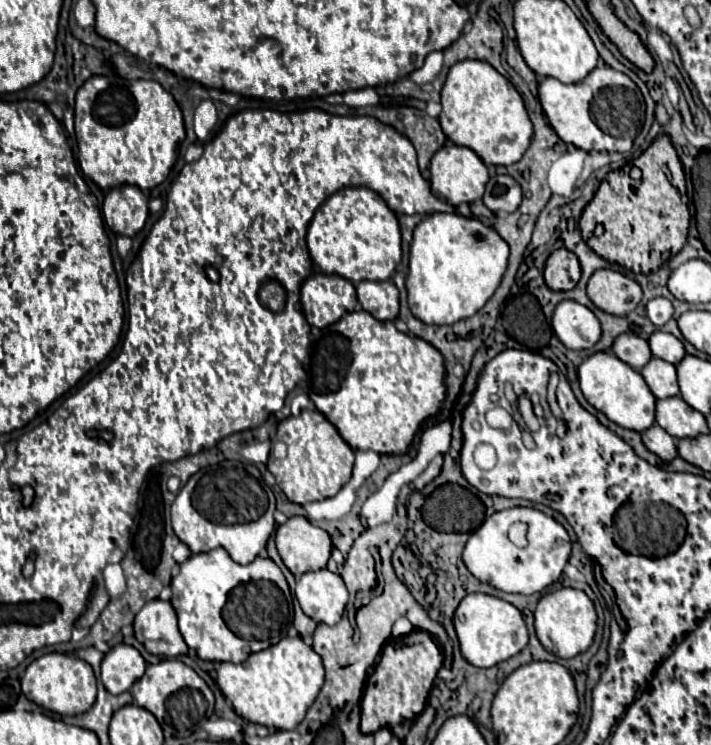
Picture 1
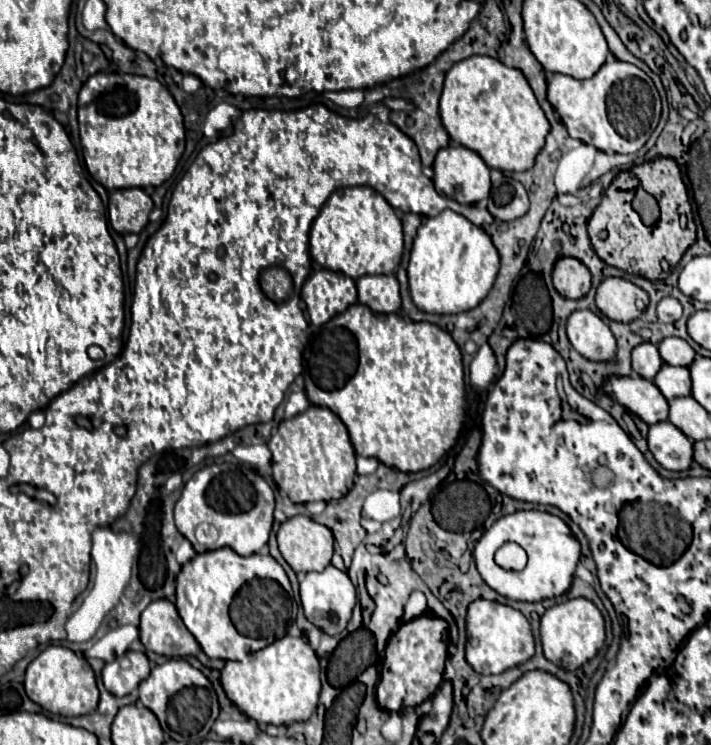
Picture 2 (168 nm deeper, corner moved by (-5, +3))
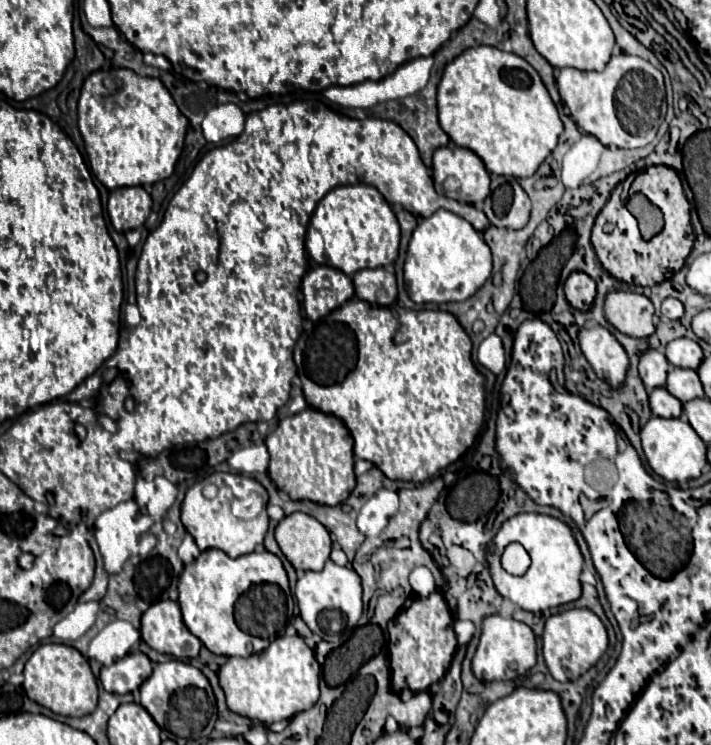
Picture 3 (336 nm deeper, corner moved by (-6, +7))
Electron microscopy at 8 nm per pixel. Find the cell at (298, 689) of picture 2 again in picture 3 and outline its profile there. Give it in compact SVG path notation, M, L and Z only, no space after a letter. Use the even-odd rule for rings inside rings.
M292 624L278 640L274 640L262 654L254 656L229 657L226 664L218 670L220 686L226 694L226 704L232 712L258 720L262 724L272 724L278 720L290 720L294 714L312 708L318 702L318 682L320 682L320 664L316 662L314 652Z

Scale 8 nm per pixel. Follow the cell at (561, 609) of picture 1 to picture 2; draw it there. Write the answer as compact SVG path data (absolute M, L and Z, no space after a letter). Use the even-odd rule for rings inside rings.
M571 598L559 602L547 608L545 614L541 616L541 642L543 642L543 652L549 660L563 666L565 670L575 670L583 666L587 660L591 660L603 646L605 620L599 608L587 598Z

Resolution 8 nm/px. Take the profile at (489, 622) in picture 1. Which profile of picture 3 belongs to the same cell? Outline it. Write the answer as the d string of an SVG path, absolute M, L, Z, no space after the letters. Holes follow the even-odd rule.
M488 616L482 626L478 650L472 658L472 672L478 680L498 682L524 676L536 664L536 637L530 626L502 616Z

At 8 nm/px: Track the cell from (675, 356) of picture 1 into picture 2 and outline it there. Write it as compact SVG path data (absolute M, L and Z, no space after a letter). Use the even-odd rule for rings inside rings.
M675 336L663 338L657 344L657 348L659 348L661 358L671 366L689 366L695 358L693 348L683 338L675 338Z

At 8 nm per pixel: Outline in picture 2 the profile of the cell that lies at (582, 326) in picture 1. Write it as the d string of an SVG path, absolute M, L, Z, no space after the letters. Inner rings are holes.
M575 310L567 318L567 336L573 348L589 360L611 360L615 338L609 326L591 310Z

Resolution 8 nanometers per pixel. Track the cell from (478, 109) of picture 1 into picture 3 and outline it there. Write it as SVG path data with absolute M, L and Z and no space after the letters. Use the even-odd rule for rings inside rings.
M474 46L456 56L438 84L438 122L456 146L472 150L490 174L528 178L556 148L564 124L538 72L518 54Z

